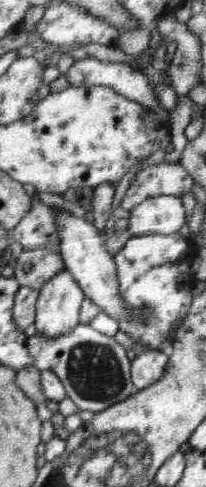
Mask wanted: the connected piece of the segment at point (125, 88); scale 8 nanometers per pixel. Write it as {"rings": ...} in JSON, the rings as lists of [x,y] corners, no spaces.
{"rings":[[[94,57],[74,61],[74,65],[65,75],[70,81],[70,87],[82,87],[82,84],[95,86],[110,86],[122,96],[130,100],[137,100],[146,104],[148,108],[158,111],[160,120],[166,119],[169,123],[172,112],[161,106],[160,100],[154,95],[147,76],[140,72],[133,72],[130,66],[122,62],[100,61]]]}

